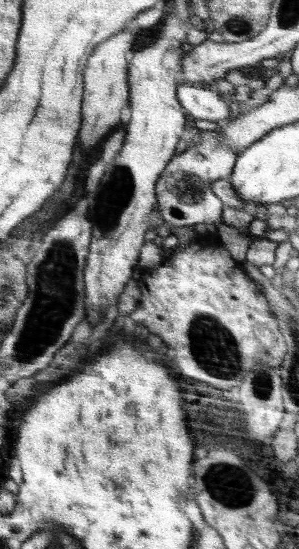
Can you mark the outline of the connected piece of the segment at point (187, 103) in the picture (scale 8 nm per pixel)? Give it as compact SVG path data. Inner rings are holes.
M184 83L179 87L179 98L194 119L220 122L232 115L230 105L206 83Z

